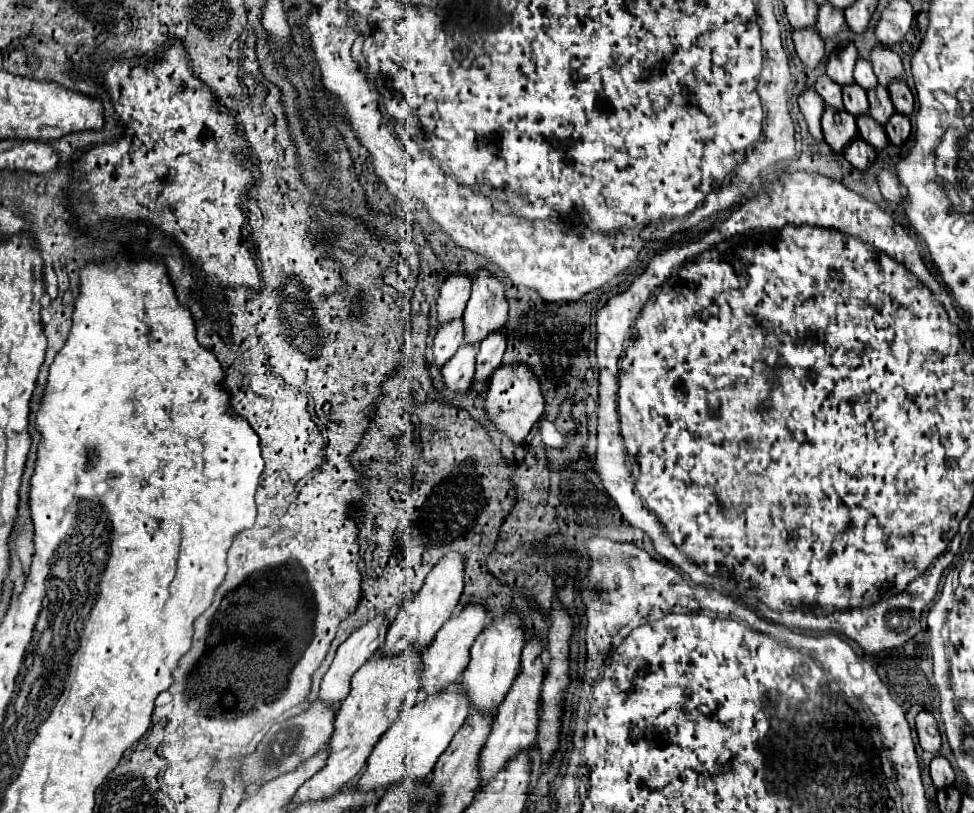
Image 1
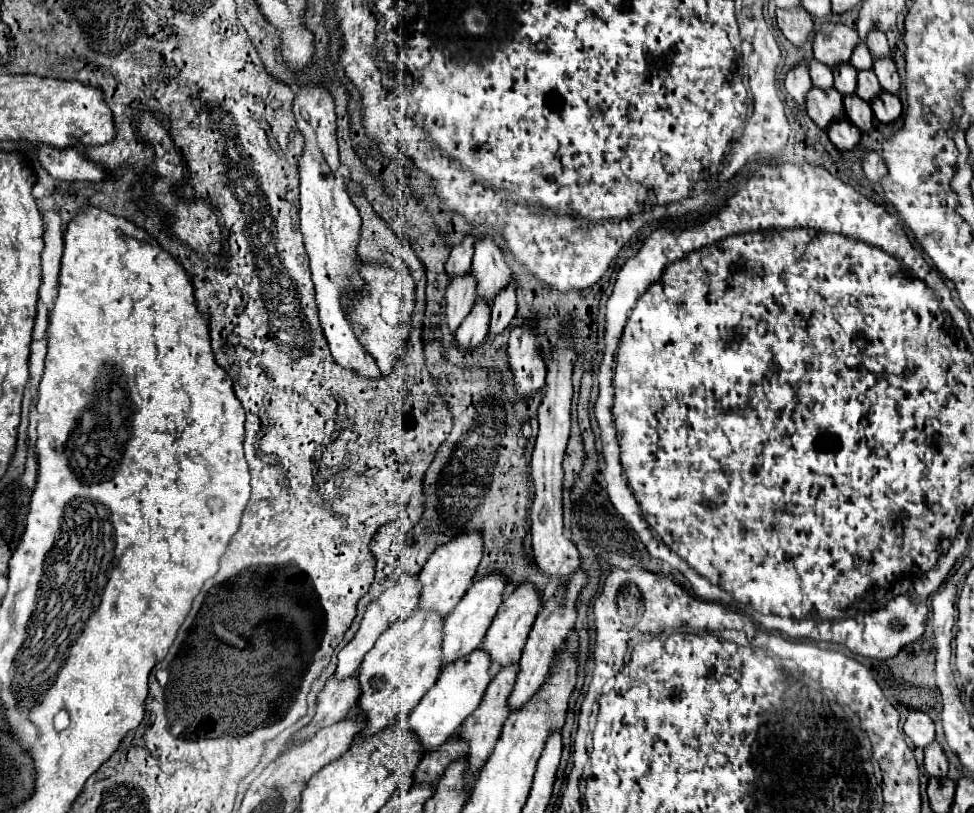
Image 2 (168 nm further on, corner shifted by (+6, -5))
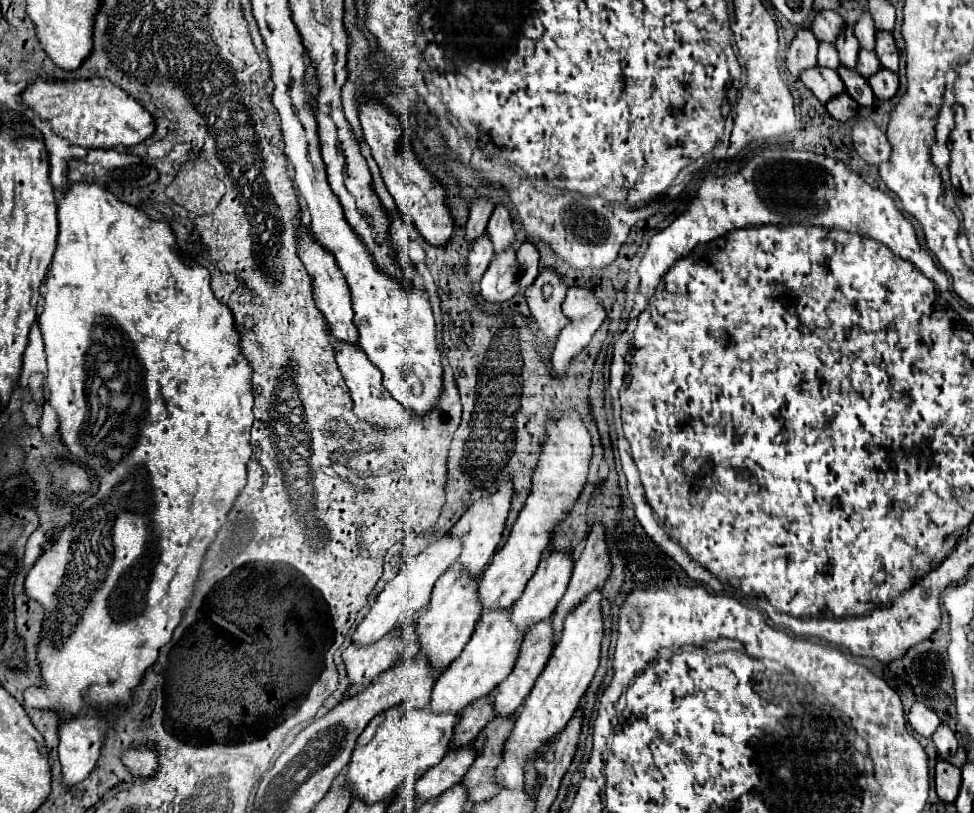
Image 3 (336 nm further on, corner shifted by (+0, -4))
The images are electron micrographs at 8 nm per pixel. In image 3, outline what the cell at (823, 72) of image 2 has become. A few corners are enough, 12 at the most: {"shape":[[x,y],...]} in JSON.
{"shape":[[819,44],[819,66],[839,68],[833,44]]}

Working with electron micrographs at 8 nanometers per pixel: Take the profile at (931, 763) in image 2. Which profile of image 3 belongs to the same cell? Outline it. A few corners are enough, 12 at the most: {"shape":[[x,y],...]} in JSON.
{"shape":[[941,724],[931,738],[937,752],[949,758],[957,752],[957,738]]}

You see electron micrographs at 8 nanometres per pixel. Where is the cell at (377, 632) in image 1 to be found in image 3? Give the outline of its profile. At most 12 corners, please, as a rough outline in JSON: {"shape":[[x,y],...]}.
{"shape":[[449,534],[403,562],[353,632],[369,646],[419,614],[437,578],[457,562]]}

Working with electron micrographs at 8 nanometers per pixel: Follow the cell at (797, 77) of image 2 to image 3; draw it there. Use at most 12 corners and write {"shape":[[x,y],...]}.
{"shape":[[799,30],[787,50],[787,70],[817,66],[813,32]]}

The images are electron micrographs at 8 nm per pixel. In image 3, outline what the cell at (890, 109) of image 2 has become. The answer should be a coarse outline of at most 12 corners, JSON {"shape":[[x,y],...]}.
{"shape":[[891,70],[869,78],[875,98],[891,100],[899,90],[899,78]]}

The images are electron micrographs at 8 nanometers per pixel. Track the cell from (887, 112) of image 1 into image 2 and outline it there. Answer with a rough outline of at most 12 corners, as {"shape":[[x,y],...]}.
{"shape":[[873,69],[859,71],[857,95],[871,101],[879,95],[879,81]]}

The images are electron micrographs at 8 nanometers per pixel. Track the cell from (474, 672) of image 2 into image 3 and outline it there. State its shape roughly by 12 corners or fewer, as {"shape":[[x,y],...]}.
{"shape":[[485,614],[429,708],[461,714],[513,670],[523,634]]}

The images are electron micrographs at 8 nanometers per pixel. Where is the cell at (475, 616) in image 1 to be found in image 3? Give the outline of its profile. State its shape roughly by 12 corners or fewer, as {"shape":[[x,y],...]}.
{"shape":[[555,412],[533,492],[479,580],[483,612],[511,608],[581,494],[591,436]]}

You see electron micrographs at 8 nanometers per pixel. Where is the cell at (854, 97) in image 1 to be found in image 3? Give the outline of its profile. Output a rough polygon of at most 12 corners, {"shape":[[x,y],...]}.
{"shape":[[851,28],[839,36],[835,48],[841,66],[855,70],[859,44]]}

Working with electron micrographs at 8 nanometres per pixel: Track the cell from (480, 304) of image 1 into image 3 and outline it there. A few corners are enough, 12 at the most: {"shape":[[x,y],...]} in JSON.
{"shape":[[503,204],[493,210],[487,236],[495,254],[515,242],[511,214]]}

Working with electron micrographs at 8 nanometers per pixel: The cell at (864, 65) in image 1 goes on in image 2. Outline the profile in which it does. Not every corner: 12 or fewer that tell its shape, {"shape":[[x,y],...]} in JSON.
{"shape":[[863,41],[851,55],[851,65],[871,69],[873,57]]}

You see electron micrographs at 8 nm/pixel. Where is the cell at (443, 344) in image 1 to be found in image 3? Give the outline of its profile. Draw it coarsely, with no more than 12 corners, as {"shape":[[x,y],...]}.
{"shape":[[487,234],[477,238],[467,258],[467,278],[481,282],[493,246]]}

